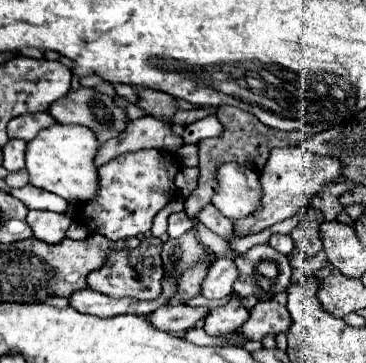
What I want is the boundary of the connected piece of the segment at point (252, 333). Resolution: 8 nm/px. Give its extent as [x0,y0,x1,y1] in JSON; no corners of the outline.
[240,302,292,340]

